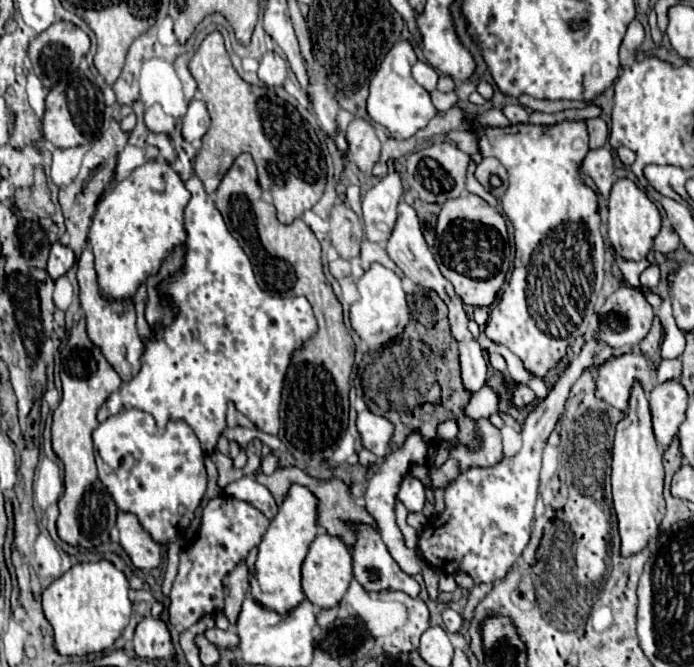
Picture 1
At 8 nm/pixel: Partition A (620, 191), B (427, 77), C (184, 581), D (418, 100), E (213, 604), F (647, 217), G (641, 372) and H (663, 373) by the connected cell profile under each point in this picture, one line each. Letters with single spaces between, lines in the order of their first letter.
A F
B
C E
D
G
H

